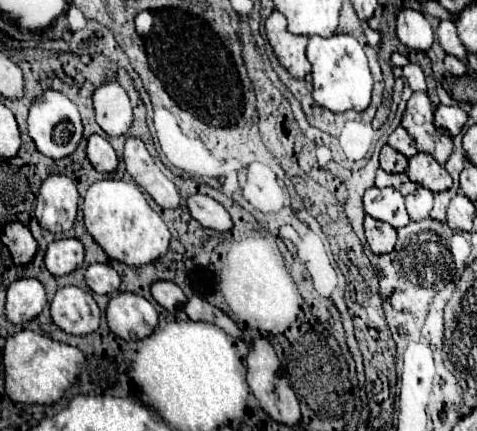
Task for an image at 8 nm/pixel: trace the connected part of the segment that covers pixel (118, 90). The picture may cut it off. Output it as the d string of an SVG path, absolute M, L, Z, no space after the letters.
M105 83L103 87L99 87L93 95L93 103L97 123L107 135L127 135L133 123L133 107L129 95L119 83Z

